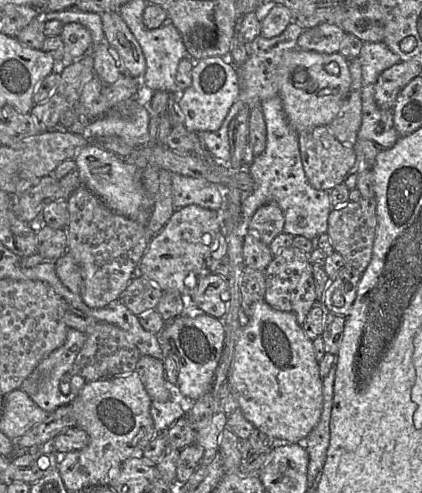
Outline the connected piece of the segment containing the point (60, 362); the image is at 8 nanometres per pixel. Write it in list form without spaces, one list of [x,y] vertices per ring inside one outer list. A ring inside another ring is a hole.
[[[74,328],[67,331],[66,341],[62,346],[44,357],[34,371],[23,381],[20,389],[26,392],[40,408],[51,413],[59,406],[71,403],[87,381],[80,375],[72,373],[74,361],[83,347],[87,336]],[[65,374],[70,374],[70,392],[63,394],[60,390],[60,382]]]

